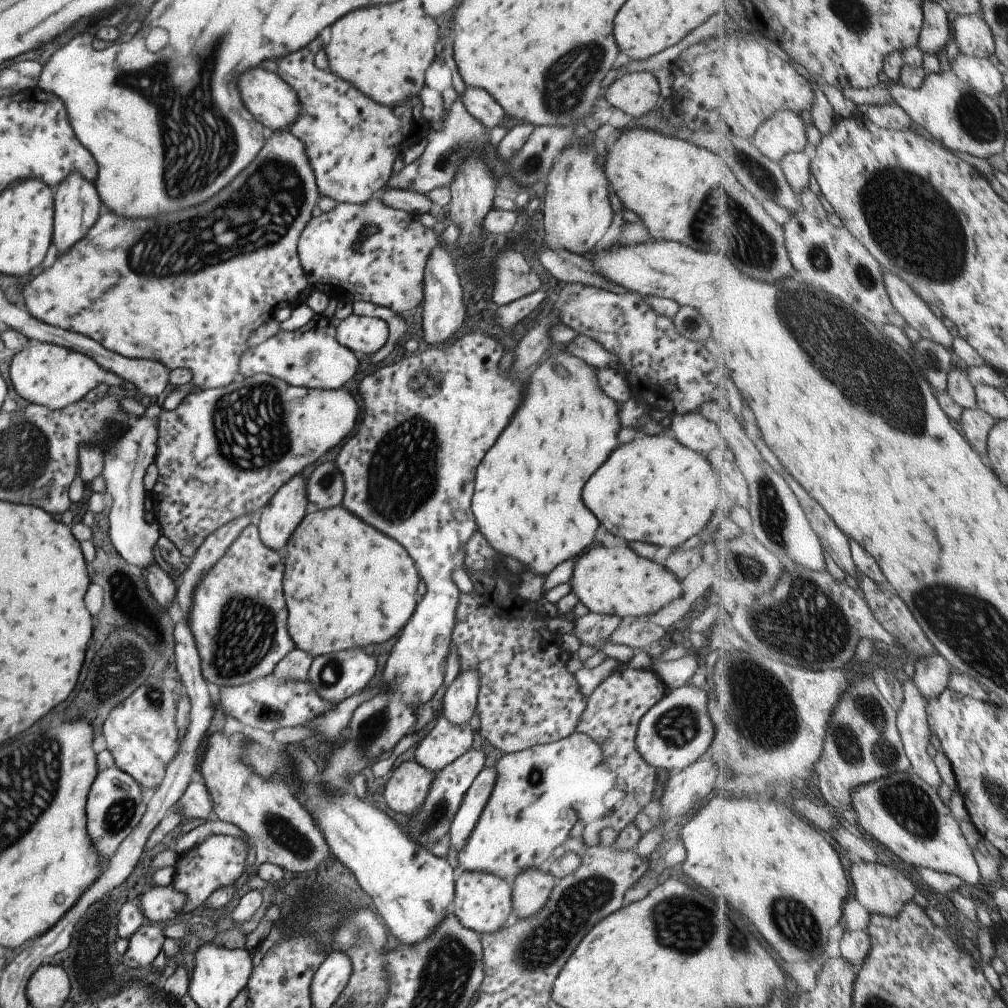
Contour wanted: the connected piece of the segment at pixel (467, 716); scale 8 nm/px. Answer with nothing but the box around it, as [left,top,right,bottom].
[443,670,478,726]

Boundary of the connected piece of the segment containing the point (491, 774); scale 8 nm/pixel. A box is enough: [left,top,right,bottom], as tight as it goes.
[448,766,496,852]

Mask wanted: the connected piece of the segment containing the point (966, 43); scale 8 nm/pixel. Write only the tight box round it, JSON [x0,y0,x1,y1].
[953,13,997,60]

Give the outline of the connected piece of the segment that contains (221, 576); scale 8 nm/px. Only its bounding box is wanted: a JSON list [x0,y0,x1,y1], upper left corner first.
[188,521,296,687]

